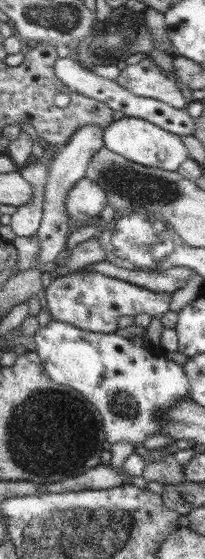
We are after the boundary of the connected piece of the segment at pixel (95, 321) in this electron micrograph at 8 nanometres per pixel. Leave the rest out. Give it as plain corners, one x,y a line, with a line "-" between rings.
78,271
64,274
46,283
42,294
43,305
58,322
66,322
81,330
94,333
112,334
118,330
118,320
122,316
144,313
160,317
170,310
173,294
149,291
134,283
124,282
99,272

